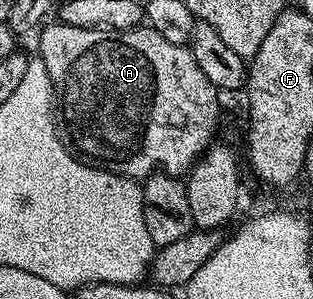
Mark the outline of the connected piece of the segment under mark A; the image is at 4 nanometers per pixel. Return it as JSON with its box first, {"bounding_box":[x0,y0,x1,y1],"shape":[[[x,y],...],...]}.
{"bounding_box":[38,22,221,181],"shape":[[[51,22],[38,32],[38,58],[49,69],[49,81],[55,90],[57,123],[70,150],[84,160],[106,165],[127,179],[145,181],[159,172],[186,176],[200,155],[212,146],[214,139],[211,138],[219,127],[221,98],[219,88],[201,73],[201,65],[197,65],[190,46],[173,45],[173,41],[165,41],[161,33],[146,25],[113,31]]]}

